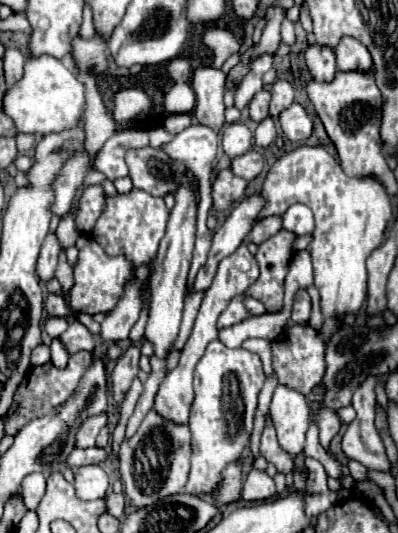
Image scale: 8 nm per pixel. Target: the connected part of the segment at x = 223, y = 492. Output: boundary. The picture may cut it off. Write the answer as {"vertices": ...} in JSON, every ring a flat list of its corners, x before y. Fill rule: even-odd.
{"vertices":[[240,462,230,464,222,474,222,484,216,490,214,498,218,502,234,502,240,498,242,492,242,480,240,480]]}

